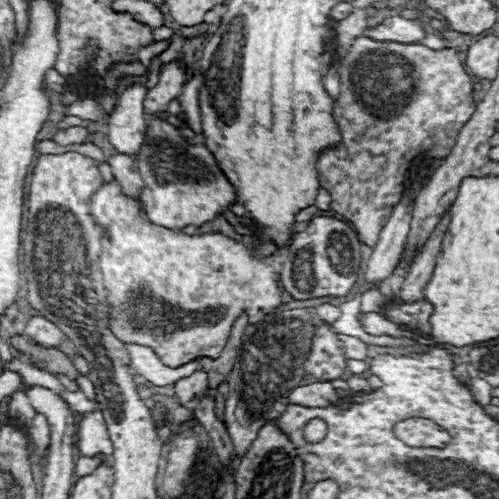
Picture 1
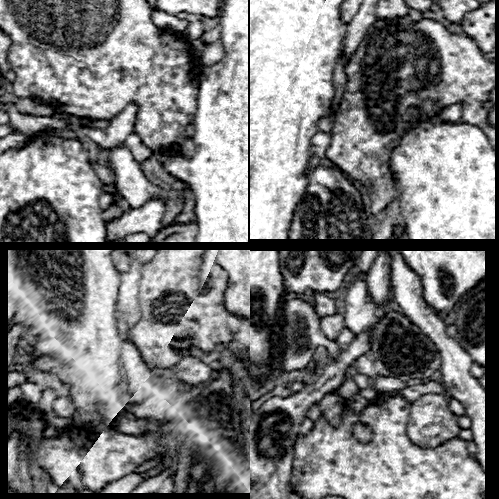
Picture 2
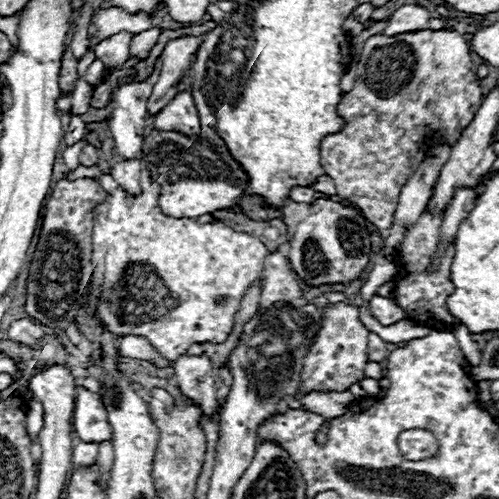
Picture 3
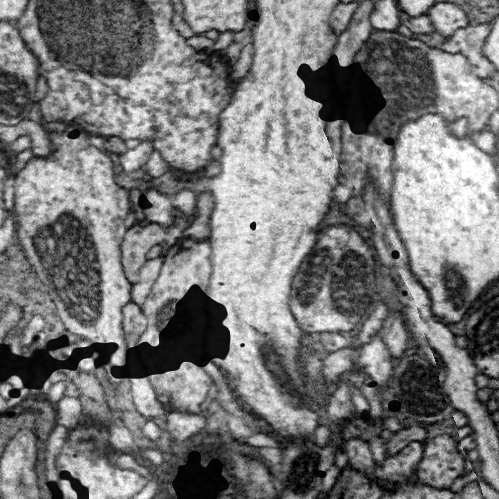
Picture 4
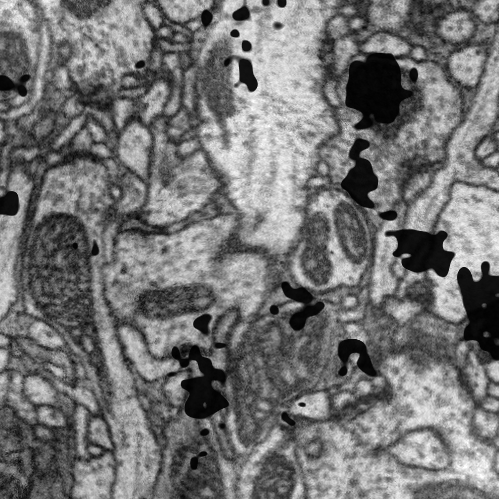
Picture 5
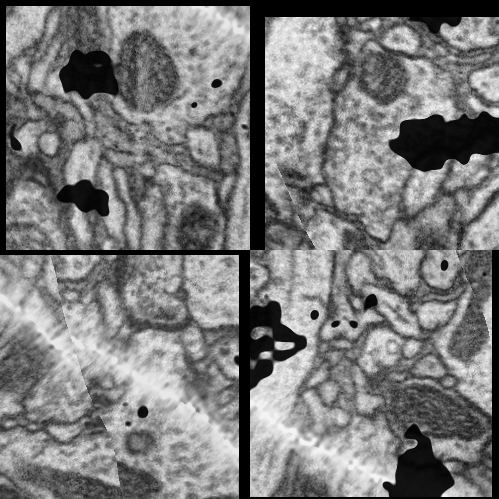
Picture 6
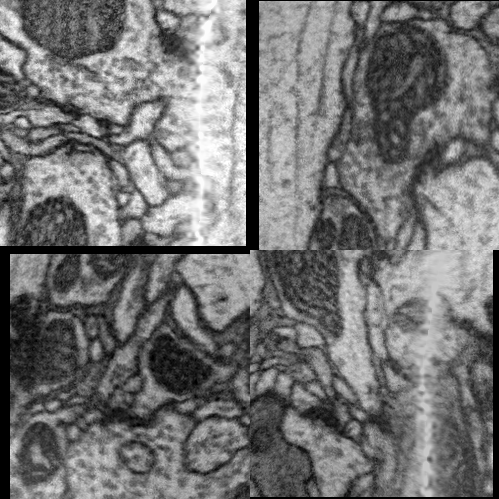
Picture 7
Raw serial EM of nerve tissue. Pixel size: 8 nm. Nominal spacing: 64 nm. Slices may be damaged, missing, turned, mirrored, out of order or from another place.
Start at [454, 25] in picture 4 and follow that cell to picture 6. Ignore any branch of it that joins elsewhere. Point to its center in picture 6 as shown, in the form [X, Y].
[493, 83]

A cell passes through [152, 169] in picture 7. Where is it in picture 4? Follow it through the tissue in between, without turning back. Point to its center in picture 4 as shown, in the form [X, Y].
[157, 208]

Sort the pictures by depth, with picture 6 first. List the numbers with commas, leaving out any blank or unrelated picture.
6, 3, 1, 5, 7, 2, 4

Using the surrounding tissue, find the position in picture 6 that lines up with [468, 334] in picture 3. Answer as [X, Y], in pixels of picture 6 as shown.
[192, 324]

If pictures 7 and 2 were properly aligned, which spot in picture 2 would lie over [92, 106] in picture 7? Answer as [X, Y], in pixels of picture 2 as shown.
[74, 99]

